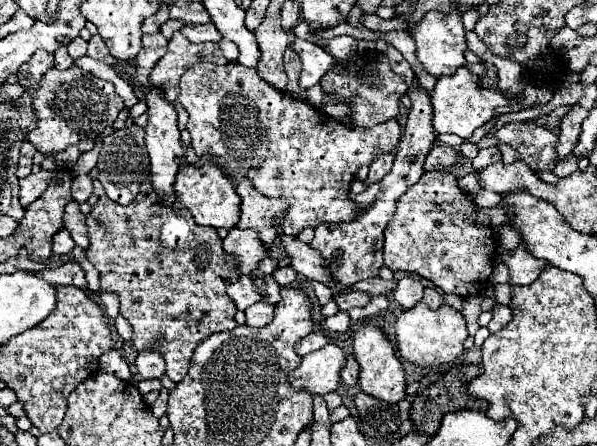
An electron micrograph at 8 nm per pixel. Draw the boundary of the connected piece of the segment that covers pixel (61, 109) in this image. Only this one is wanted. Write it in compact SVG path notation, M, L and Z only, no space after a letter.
M71 66L69 70L51 68L33 88L35 98L31 102L31 108L35 112L37 126L25 136L25 140L29 140L41 154L63 152L67 146L77 144L85 138L95 140L117 120L117 114L123 110L121 98L115 94L113 84L99 80L97 76L77 66Z

